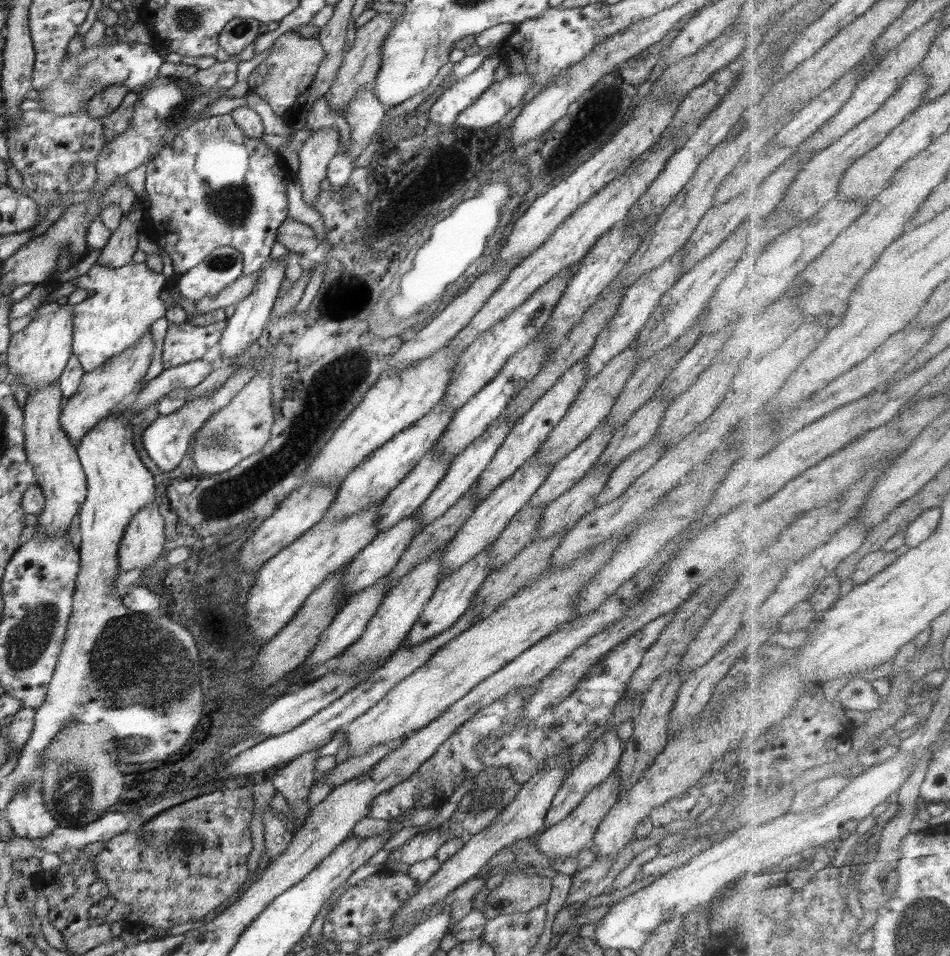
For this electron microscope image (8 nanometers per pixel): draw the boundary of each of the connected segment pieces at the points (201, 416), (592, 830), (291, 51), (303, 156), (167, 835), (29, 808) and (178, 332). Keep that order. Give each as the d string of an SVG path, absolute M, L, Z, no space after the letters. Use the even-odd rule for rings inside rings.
M245 366L240 368L233 374L232 378L228 378L224 385L218 391L214 391L214 395L210 397L202 397L196 401L186 402L180 410L169 414L168 416L159 415L151 421L151 425L144 430L137 440L143 444L148 456L159 466L162 472L172 472L185 457L190 443L195 438L195 432L199 430L203 424L211 418L211 416L221 408L224 408L238 394L241 388L254 376L258 374L255 368Z
M617 771L611 774L604 782L595 786L583 799L575 810L559 824L550 827L544 834L535 840L538 850L549 858L555 856L576 857L577 854L591 844L592 838L598 829L602 817L610 811L613 804L620 798L621 780Z
M278 37L268 57L249 74L248 86L270 104L276 116L284 117L286 110L295 106L299 96L312 84L324 55L323 46L317 38Z
M328 125L326 129L316 130L298 151L299 168L295 178L302 186L306 205L310 207L320 199L320 183L327 178L330 159L340 150L340 137L339 130Z
M246 787L234 788L233 790L224 788L223 790L212 790L194 797L193 799L173 804L168 810L160 812L158 816L153 816L152 820L145 822L136 832L126 831L123 834L116 835L105 843L104 848L96 855L94 864L98 878L105 880L109 895L113 896L118 902L130 907L130 912L136 914L139 918L139 927L152 926L154 929L170 929L176 924L182 924L189 920L198 921L205 918L216 907L220 906L224 900L228 900L232 894L239 892L239 888L248 880L248 856L252 852L252 839L250 838L250 826L253 818L254 799L252 792ZM142 833L149 836L147 844L141 839Z
M36 785L18 789L17 795L6 806L6 820L13 834L25 839L41 839L59 827L59 822L46 809Z
M227 321L215 322L208 326L194 326L190 323L173 323L167 328L164 336L162 366L164 369L180 364L200 360L216 344L222 340Z

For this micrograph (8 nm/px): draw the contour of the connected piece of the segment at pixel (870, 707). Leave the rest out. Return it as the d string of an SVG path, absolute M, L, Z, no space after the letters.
M852 678L841 690L838 702L845 708L866 712L878 710L883 706L885 699L880 696L880 692L872 686L870 680L864 678Z

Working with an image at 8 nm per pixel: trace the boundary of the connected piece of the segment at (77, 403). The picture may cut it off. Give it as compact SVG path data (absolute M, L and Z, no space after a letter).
M149 331L142 335L140 341L136 341L134 347L122 351L122 355L111 358L106 364L96 368L92 372L84 373L76 393L71 394L61 404L62 412L59 418L63 431L68 435L72 444L80 442L101 420L107 416L117 414L125 408L125 403L130 400L138 390L142 379L146 376L152 354L154 342Z

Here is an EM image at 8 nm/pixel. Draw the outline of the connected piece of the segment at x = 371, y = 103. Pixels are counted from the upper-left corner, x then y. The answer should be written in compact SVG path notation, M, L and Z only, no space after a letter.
M375 81L363 86L347 106L345 121L350 128L350 139L354 145L348 151L357 158L362 150L374 142L372 137L388 112L388 107L374 96Z

